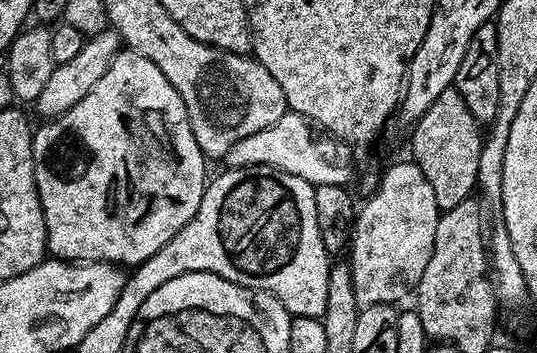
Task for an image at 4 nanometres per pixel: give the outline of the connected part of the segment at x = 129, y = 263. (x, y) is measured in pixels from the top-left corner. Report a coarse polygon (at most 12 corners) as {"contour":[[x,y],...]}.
{"contour":[[120,50],[33,134],[55,258],[135,269],[206,186],[178,89]]}

